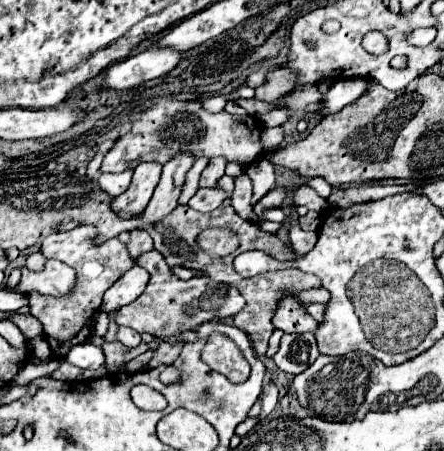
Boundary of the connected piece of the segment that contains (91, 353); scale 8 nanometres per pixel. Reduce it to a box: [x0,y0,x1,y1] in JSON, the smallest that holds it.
[63,341,105,369]

